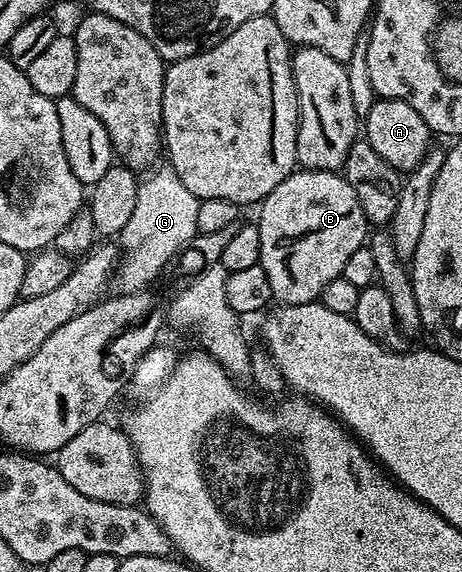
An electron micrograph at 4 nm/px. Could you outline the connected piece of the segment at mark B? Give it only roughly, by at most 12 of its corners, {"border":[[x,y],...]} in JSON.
{"border":[[338,172],[261,200],[258,262],[279,305],[315,303],[368,240]]}

